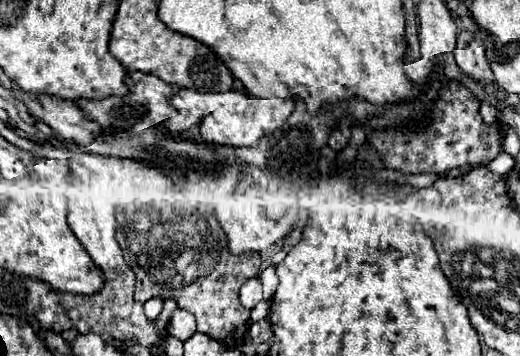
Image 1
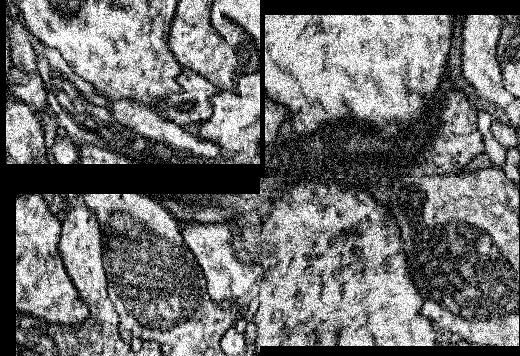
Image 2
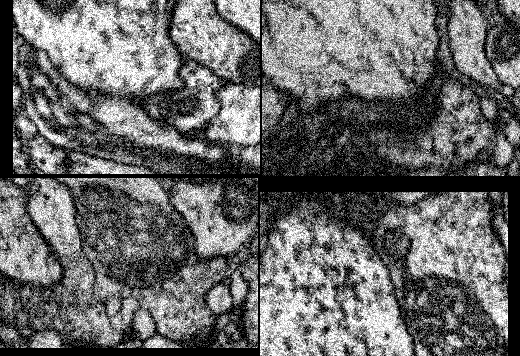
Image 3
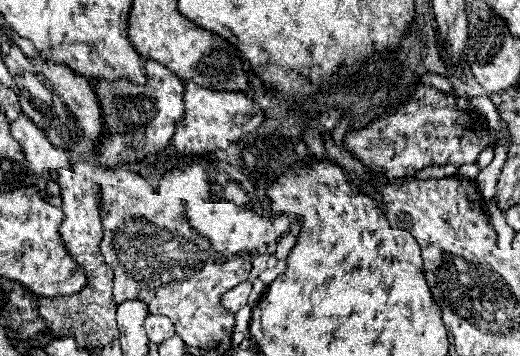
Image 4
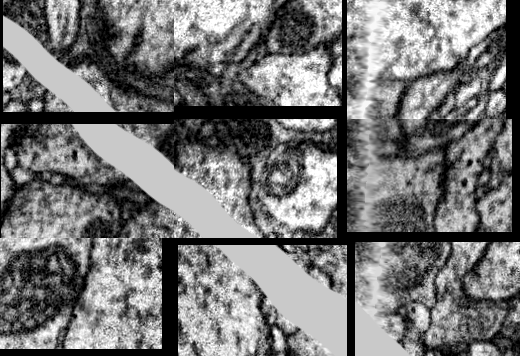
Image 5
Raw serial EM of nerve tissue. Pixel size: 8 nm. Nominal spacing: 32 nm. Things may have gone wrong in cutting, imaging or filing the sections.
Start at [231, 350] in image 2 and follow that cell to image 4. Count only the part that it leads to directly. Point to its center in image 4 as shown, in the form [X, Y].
[235, 300]

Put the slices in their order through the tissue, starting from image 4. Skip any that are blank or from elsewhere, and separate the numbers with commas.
4, 5, 1, 3, 2

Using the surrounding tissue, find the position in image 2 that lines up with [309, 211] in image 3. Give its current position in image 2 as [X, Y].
[319, 179]

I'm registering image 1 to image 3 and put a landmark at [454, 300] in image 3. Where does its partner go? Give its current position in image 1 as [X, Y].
[503, 269]

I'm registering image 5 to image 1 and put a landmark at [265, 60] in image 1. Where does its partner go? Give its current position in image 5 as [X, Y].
[228, 25]

